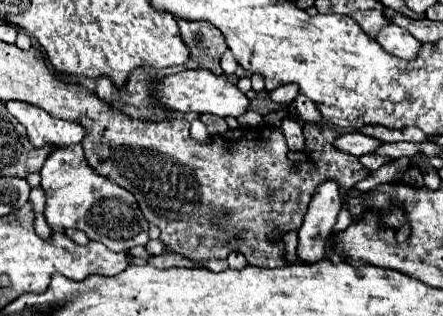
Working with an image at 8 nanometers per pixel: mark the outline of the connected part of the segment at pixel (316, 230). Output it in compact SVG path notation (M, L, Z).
M335 181L319 185L319 189L311 199L305 221L299 229L297 259L301 263L317 263L325 257L325 245L333 233L339 209L341 209L341 199Z

